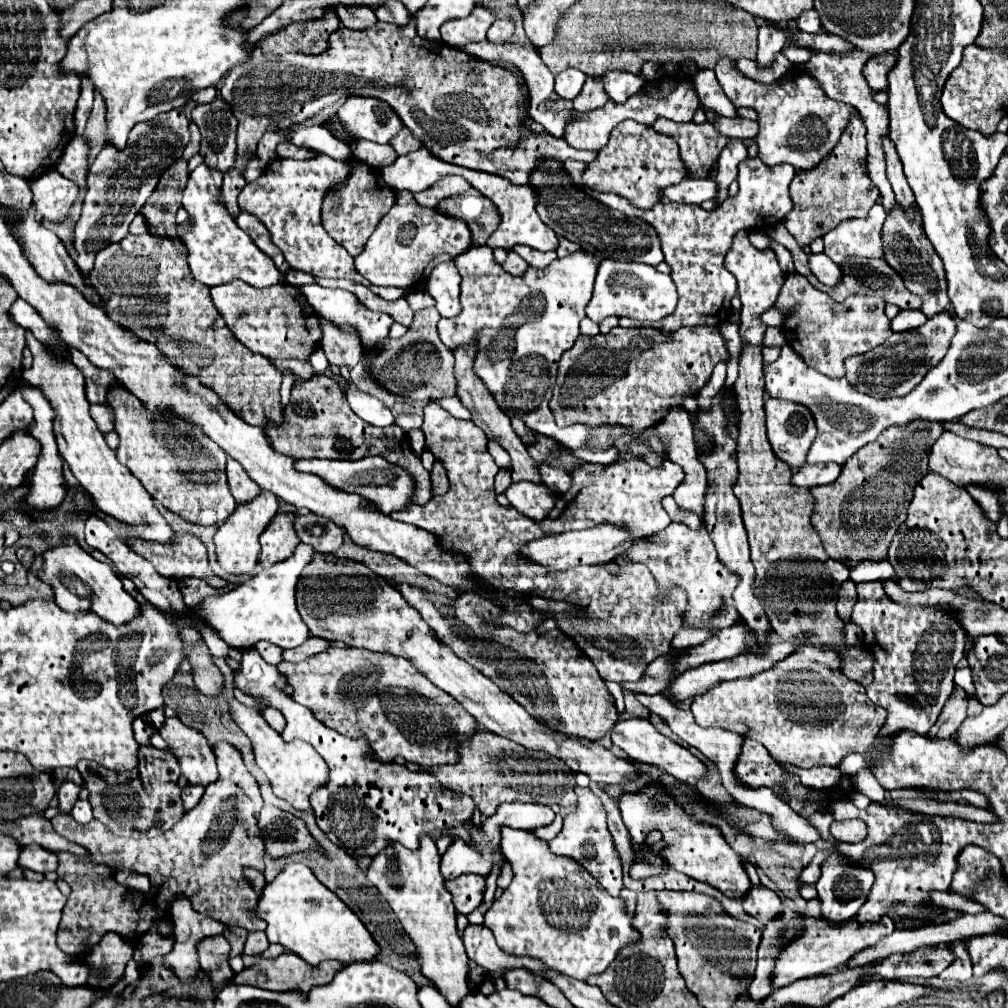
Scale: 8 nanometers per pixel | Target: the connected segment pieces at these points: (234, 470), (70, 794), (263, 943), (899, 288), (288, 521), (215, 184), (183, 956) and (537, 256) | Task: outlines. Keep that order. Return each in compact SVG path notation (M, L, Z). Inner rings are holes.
M233 460L227 462L226 475L231 494L235 496L237 504L249 502L251 498L255 498L261 492L259 486L255 482L251 482L251 478L245 474L245 470L241 470L241 466L237 466L237 462L233 462Z
M65 780L59 786L57 796L59 796L59 806L61 806L63 814L69 814L69 810L73 808L73 804L79 800L79 792L81 790L83 790L83 784L75 784L75 782L69 782L69 780Z
M251 932L245 942L245 954L261 954L269 946L269 940L263 932Z
M847 262L847 264L841 264L841 270L843 270L843 276L837 286L821 284L811 274L809 266L807 266L807 274L803 274L803 276L807 276L807 280L815 288L829 292L831 298L837 302L843 302L849 294L863 294L863 296L881 298L899 308L913 308L913 310L921 308L921 300L905 288L901 276L895 270L891 270L889 266L885 266L883 272L873 272L867 264L855 266L855 264Z
M277 512L265 532L261 534L261 556L259 562L263 566L271 566L275 562L281 562L293 554L295 546L301 542L295 532L295 518L299 514L295 512Z
M199 164L189 174L189 182L183 192L183 208L193 218L193 232L185 234L185 238L181 240L189 250L189 266L193 270L193 276L207 286L225 284L233 278L249 282L257 288L279 284L281 278L277 268L273 266L273 260L253 244L253 240L233 222L233 218L229 218L225 206L217 202L217 190L221 186L221 180L223 174L219 170L213 170L207 164Z
M177 894L171 900L171 920L175 926L175 946L165 956L165 964L173 966L177 976L187 982L199 970L195 944L201 938L223 934L225 926L219 926L213 918L195 912L185 894Z
M523 244L515 246L513 250L515 250L529 266L533 266L533 268L543 268L543 266L547 266L549 262L553 262L553 260L557 258L555 252L537 252L537 250L533 250L533 248L529 248L529 246L523 246Z

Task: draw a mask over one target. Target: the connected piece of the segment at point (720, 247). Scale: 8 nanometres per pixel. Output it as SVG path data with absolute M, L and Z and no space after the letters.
M747 158L739 164L739 194L735 198L723 200L721 206L713 212L707 212L701 206L665 200L653 206L653 210L637 210L633 204L625 202L625 198L619 198L615 194L599 194L591 190L587 194L597 202L607 204L609 208L619 208L621 212L641 212L639 218L655 228L661 240L665 262L671 268L671 278L679 292L679 304L675 312L663 318L657 328L663 332L673 332L681 326L717 326L721 324L721 320L727 320L731 312L731 298L737 296L737 280L723 266L723 260L733 242L733 234L741 228L769 228L771 224L779 224L793 210L793 200L789 196L793 174L795 168L789 164L767 166L759 158Z

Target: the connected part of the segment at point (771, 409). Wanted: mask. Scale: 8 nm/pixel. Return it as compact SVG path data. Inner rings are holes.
M769 396L765 400L765 414L767 414L767 438L769 438L777 458L785 460L791 468L803 466L805 456L817 436L817 426L815 426L815 418L813 418L811 410L799 402Z

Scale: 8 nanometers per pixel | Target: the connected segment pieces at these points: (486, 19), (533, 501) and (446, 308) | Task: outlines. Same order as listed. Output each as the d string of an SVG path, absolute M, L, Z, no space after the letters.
M481 4L475 6L475 12L469 18L461 20L449 20L441 26L441 38L443 42L451 46L463 46L469 42L481 42L485 40L487 28L497 20L497 16L483 8Z
M513 482L505 496L509 498L509 502L521 510L525 516L533 518L535 522L545 518L547 512L553 508L553 494L545 484L535 484L535 482Z
M453 262L437 266L427 278L427 292L435 298L437 310L441 316L451 318L459 314L459 274Z

